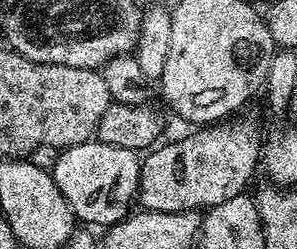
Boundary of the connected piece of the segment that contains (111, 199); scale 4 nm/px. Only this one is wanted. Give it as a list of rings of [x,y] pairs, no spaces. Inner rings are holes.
[[[97,140],[65,147],[53,168],[54,183],[74,210],[75,219],[94,228],[105,228],[123,222],[131,213],[138,196],[138,177],[142,167],[137,153],[116,148]]]

